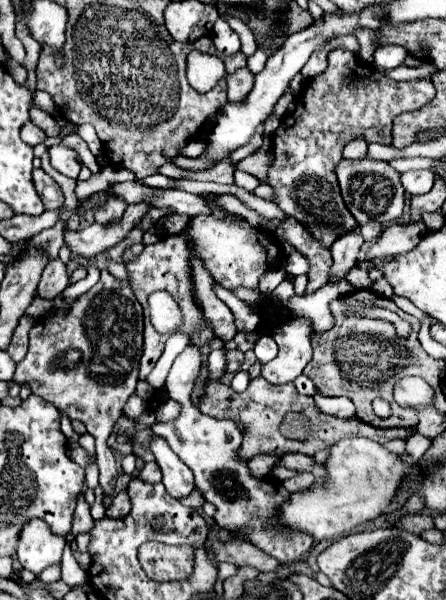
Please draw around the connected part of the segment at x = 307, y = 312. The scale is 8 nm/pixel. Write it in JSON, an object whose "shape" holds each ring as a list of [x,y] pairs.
{"shape":[[[342,279],[338,282],[328,282],[314,294],[304,294],[304,296],[292,296],[288,300],[288,308],[292,310],[294,316],[306,316],[314,322],[314,332],[322,334],[328,332],[334,326],[334,316],[330,312],[330,302],[334,298],[352,294],[354,288],[350,283]]]}

